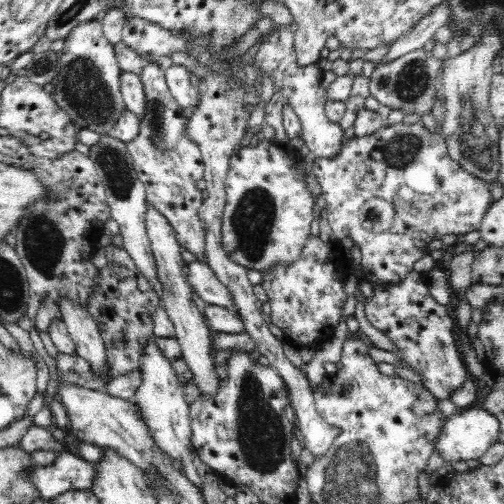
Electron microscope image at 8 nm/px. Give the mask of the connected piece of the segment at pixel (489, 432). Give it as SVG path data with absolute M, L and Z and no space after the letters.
M472 404L462 408L456 414L446 418L442 426L442 434L437 443L446 463L450 460L473 460L480 459L500 436L500 421L498 417L486 411L486 408Z

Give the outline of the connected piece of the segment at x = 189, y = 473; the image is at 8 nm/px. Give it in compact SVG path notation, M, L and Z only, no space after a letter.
M152 336L143 344L140 366L138 367L140 382L133 395L133 402L140 408L142 420L145 421L156 446L170 459L182 461L188 481L200 488L202 481L195 470L189 453L191 448L188 446L191 440L190 415L189 404L183 393L184 383L178 380L178 373L172 367L172 360L168 359L166 353L162 353L157 341L158 338Z

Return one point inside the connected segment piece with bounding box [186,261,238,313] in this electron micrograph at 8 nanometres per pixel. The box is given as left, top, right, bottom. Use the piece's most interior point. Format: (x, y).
(203, 281)

